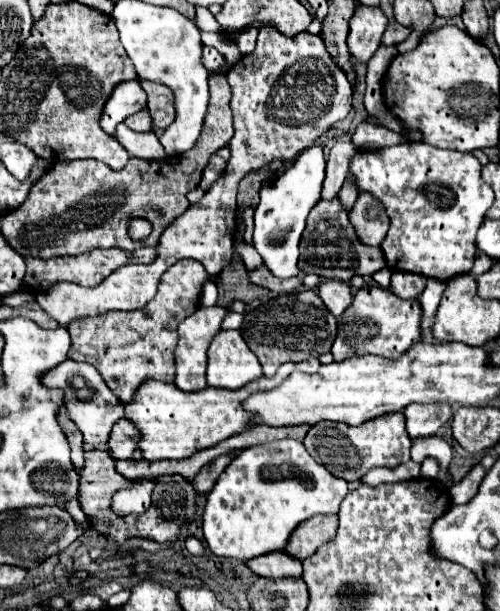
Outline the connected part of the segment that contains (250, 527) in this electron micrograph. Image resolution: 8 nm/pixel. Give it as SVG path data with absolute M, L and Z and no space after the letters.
M285 438L245 448L235 454L207 494L201 516L203 540L211 554L237 560L283 550L297 524L325 510L339 510L345 494L347 482L323 470L297 440Z

